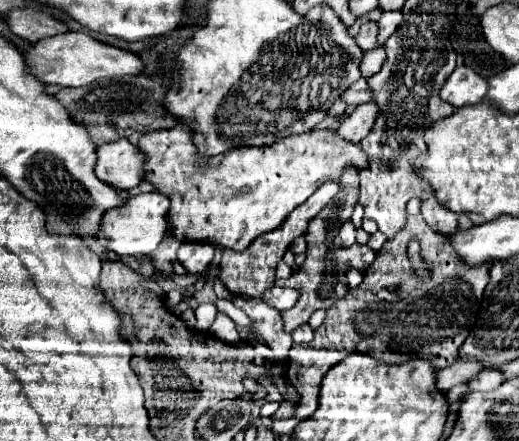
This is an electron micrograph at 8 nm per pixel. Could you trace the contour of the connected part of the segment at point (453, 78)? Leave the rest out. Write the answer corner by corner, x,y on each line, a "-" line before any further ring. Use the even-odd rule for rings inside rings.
460,66
444,80
440,88
440,98
452,104
454,108
462,108
482,102
486,90
488,90
486,80
480,74
466,66

